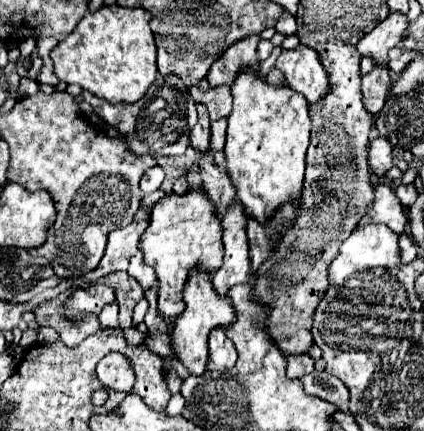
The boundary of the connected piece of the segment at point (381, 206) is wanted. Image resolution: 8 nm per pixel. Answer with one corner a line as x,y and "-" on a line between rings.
375,185
375,203
359,225
369,223
383,223
391,227
397,235
401,235
407,229
407,217
403,213
403,207
389,185

